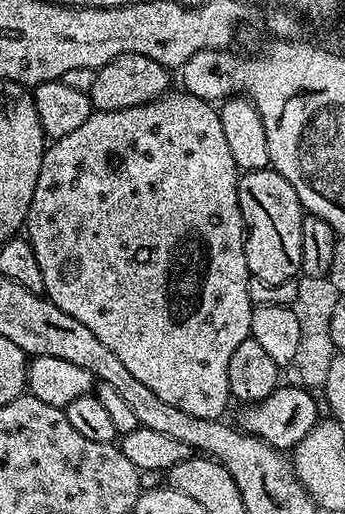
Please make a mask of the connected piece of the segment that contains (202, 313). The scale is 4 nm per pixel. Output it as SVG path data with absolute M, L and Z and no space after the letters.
M171 90L144 106L111 112L91 111L84 126L53 141L42 159L40 178L36 178L36 190L32 190L32 202L24 225L25 239L29 240L36 254L36 262L40 262L46 299L60 306L64 314L72 314L76 322L88 326L88 330L92 330L92 334L96 334L96 338L100 338L100 342L104 342L104 346L108 346L108 350L112 350L120 362L124 362L124 367L163 402L184 410L184 414L209 420L225 417L226 407L232 404L228 362L232 362L236 346L251 339L250 327L255 309L250 302L252 277L246 261L246 229L238 197L239 179L240 169L232 158L228 141L224 139L224 126L220 126L218 108L211 101L196 98L185 90Z

